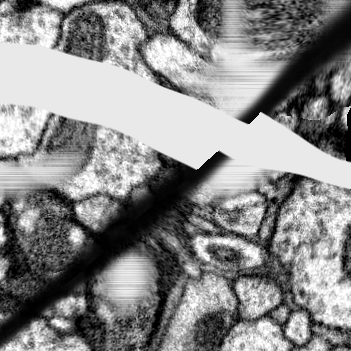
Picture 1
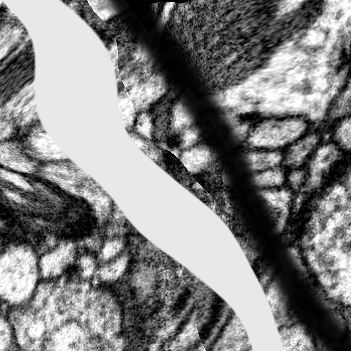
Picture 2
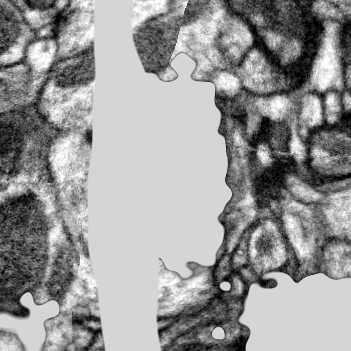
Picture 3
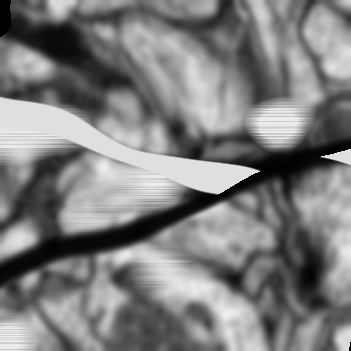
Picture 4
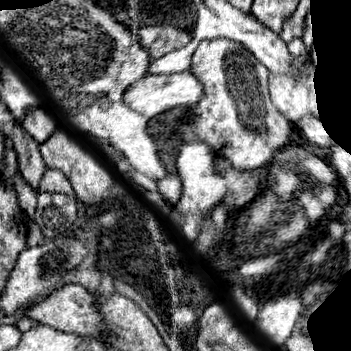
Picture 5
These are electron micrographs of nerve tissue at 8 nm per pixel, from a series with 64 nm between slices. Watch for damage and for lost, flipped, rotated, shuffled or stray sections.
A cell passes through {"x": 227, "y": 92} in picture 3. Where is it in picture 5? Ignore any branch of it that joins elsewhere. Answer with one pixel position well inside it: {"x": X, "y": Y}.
{"x": 202, "y": 189}

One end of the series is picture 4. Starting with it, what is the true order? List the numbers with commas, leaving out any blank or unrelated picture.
4, 5, 2, 1, 3

